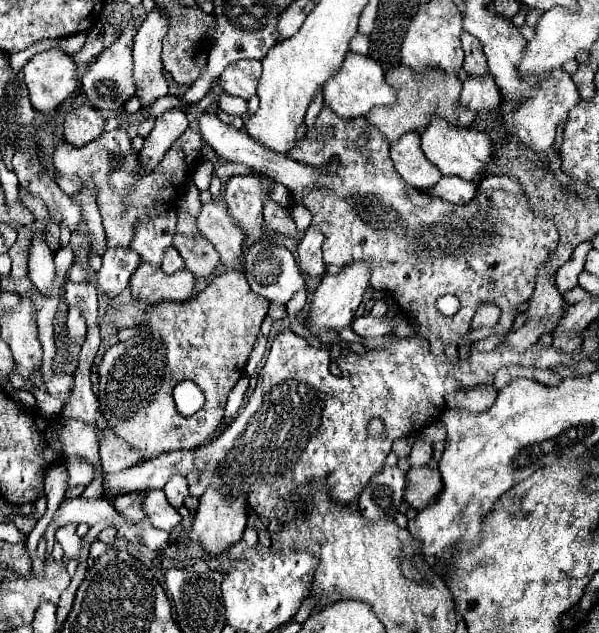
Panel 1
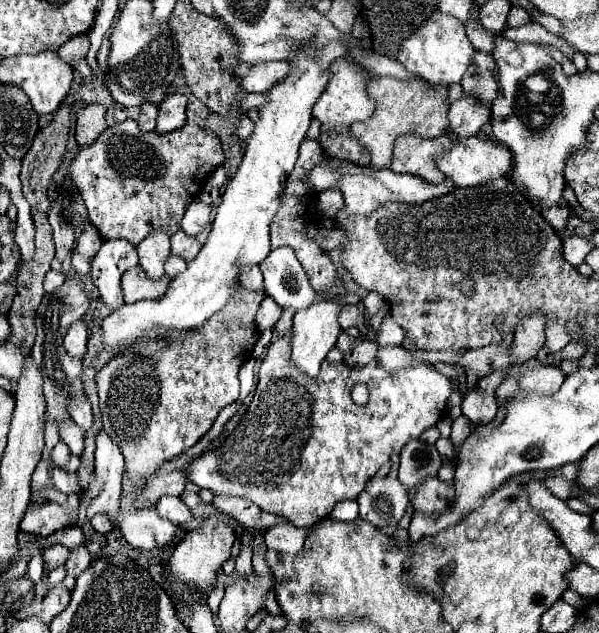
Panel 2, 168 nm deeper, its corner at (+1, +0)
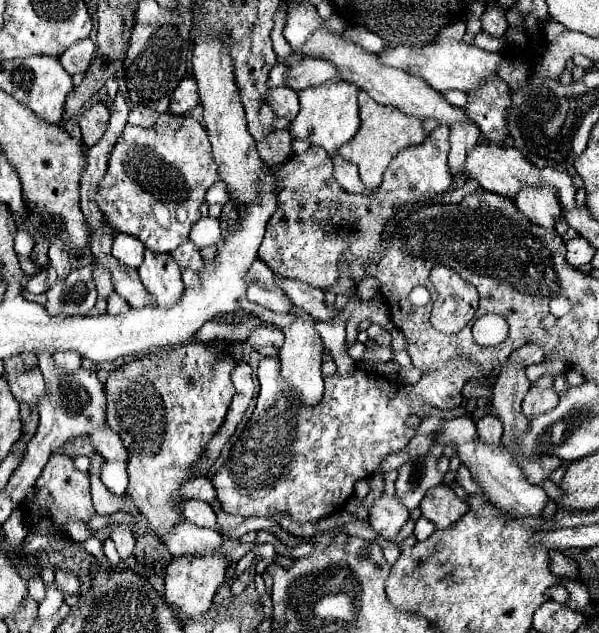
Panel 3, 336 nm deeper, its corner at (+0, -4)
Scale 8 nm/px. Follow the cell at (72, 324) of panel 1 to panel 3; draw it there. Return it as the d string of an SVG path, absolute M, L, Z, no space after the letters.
M60 351L60 353L54 353L54 363L58 369L70 375L80 367L80 355L76 351Z

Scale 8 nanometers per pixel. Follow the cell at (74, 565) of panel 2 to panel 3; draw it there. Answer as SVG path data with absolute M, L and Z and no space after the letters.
M56 571L56 585L62 589L64 597L78 593L80 581L72 571Z

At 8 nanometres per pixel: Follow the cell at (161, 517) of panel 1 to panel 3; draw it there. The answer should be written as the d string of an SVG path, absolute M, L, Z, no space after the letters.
M184 501L182 513L184 513L186 521L190 521L198 527L216 527L216 513L204 501Z

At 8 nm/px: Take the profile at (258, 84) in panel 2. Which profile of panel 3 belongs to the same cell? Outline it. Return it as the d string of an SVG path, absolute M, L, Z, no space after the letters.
M306 57L300 63L290 65L288 71L288 87L294 91L302 91L312 85L322 85L326 81L342 81L340 71L332 61L318 59L318 57Z

